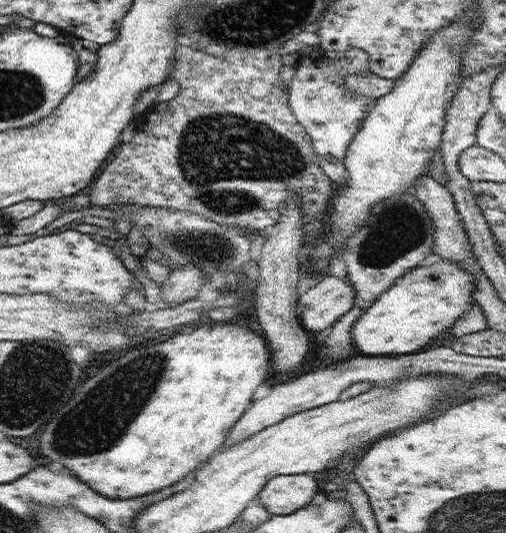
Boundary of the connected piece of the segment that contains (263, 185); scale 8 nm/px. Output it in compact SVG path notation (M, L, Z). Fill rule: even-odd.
M181 35L175 39L175 61L171 65L170 79L175 79L180 85L179 93L176 97L168 102L154 103L149 107L143 115L137 120L135 132L131 142L120 143L117 155L111 159L110 163L105 165L105 169L101 171L99 178L91 184L90 188L90 204L93 206L113 207L115 203L124 203L126 205L143 205L151 207L167 207L177 211L187 211L187 213L197 213L218 222L227 227L237 227L238 229L247 230L249 232L262 232L265 227L277 225L287 201L291 197L297 195L299 199L299 207L303 211L303 224L309 221L319 221L321 228L319 231L329 233L331 227L329 225L329 205L332 201L333 183L332 179L325 174L319 162L318 155L315 153L311 136L296 121L295 114L291 111L288 101L288 86L279 78L281 71L281 55L278 50L258 49L253 53L241 53L233 56L213 56L210 53L197 50L197 47L191 47L189 37Z

